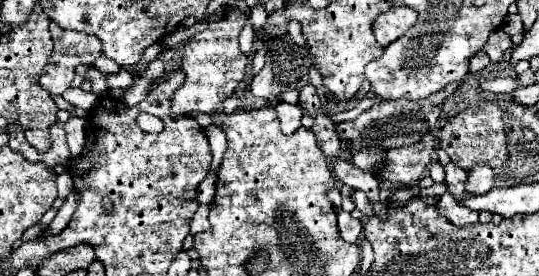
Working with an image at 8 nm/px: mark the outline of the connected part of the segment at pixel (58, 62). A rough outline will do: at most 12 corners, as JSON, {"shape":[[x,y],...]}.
{"shape":[[50,23],[54,49],[38,83],[62,95],[102,41]]}

